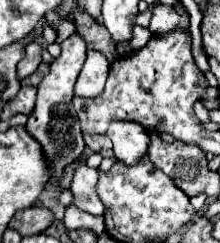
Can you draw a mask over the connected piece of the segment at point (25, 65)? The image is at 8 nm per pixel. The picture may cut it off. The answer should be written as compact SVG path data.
M30 42L30 44L26 46L26 54L24 54L24 58L20 60L20 64L18 64L18 80L24 80L24 78L30 76L32 72L36 72L38 64L42 62L42 60L40 60L40 52L42 52L42 48L40 48L36 42Z

